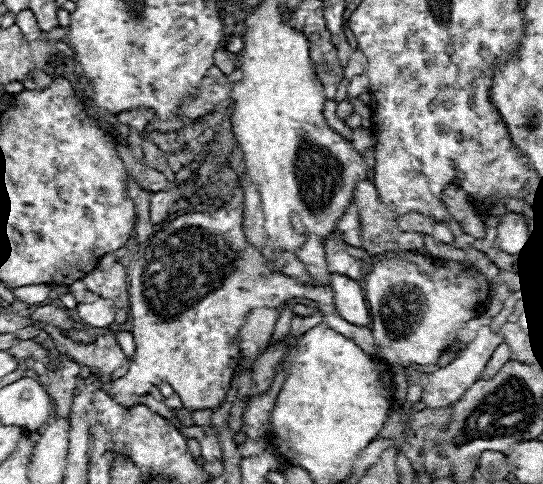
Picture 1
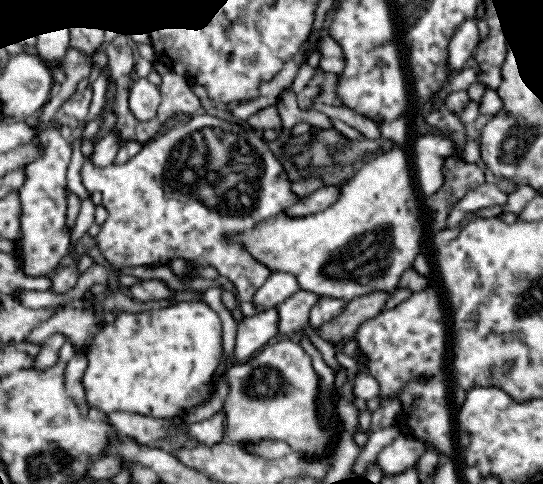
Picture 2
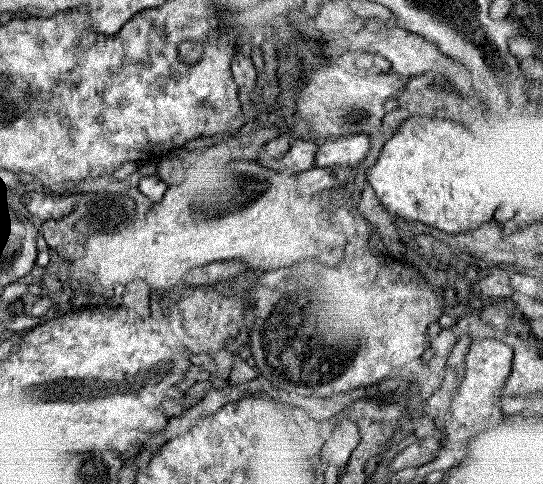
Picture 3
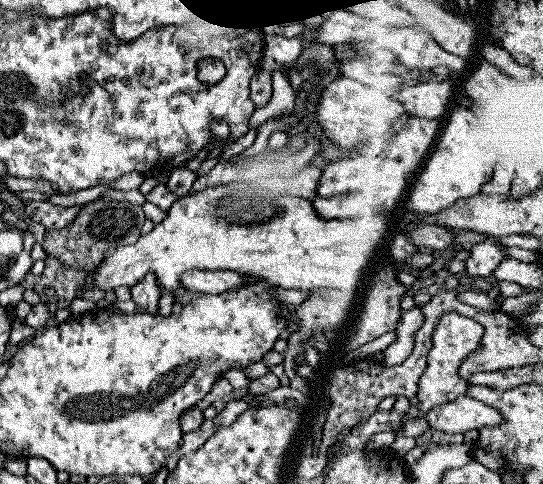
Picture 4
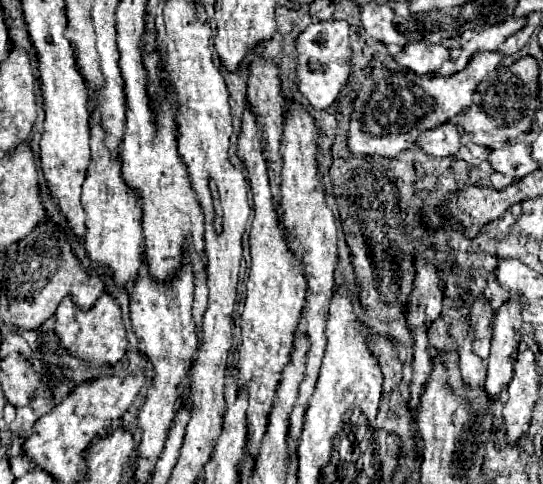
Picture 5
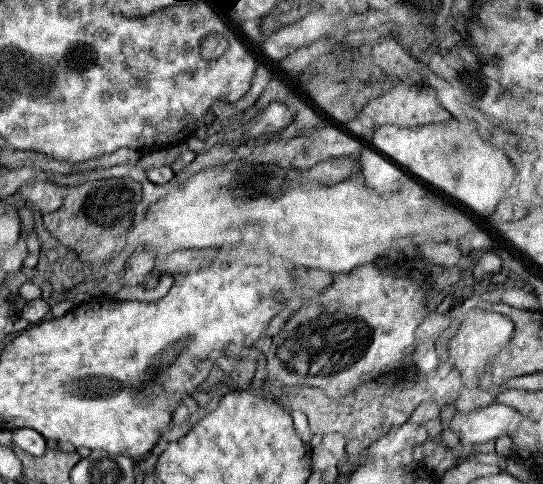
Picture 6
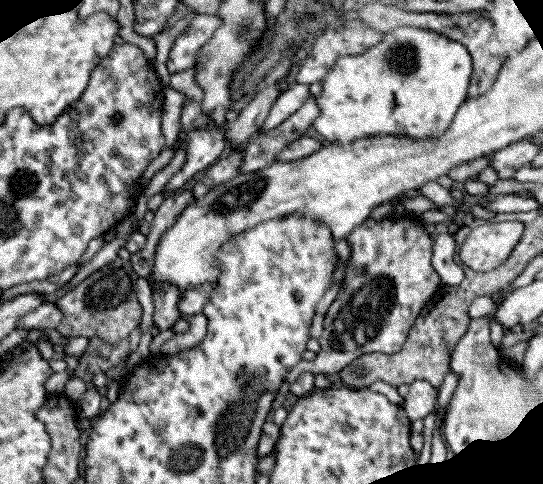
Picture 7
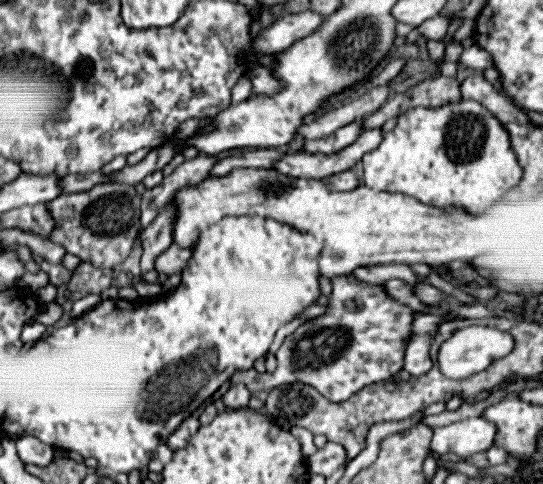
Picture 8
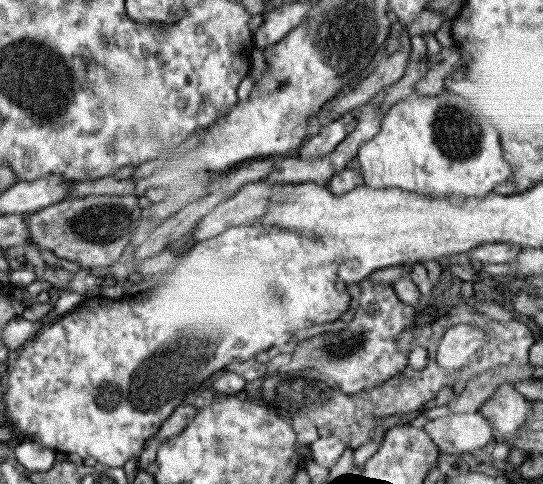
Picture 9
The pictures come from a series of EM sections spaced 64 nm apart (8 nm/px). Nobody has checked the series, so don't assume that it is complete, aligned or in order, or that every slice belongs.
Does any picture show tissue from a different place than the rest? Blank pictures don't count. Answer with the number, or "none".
5

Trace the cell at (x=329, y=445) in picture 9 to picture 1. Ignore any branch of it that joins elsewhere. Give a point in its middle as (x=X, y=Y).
(x=100, y=313)

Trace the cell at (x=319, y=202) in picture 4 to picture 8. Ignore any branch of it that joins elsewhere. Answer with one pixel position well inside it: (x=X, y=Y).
(x=347, y=181)

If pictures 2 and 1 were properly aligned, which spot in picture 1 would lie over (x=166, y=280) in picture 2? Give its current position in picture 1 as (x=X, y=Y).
(x=258, y=361)

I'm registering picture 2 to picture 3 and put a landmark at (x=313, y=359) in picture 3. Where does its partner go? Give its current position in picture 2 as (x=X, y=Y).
(x=198, y=154)

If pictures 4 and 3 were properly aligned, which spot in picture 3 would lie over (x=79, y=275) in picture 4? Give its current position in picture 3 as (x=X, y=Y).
(x=81, y=267)

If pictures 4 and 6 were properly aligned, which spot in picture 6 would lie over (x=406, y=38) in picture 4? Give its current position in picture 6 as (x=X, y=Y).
(x=378, y=48)

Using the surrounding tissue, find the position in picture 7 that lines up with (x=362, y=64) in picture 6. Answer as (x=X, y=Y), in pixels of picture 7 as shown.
(x=275, y=35)

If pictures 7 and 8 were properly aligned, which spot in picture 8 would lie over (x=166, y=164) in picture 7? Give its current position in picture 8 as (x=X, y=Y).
(x=217, y=124)

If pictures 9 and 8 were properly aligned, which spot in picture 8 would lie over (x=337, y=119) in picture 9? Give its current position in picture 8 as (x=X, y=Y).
(x=344, y=126)

